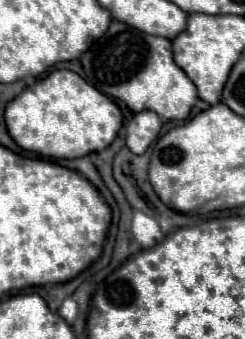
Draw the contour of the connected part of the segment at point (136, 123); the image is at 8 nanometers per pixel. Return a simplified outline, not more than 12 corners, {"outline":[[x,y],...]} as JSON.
{"outline":[[156,112],[134,114],[126,126],[126,146],[144,154],[160,134]]}

